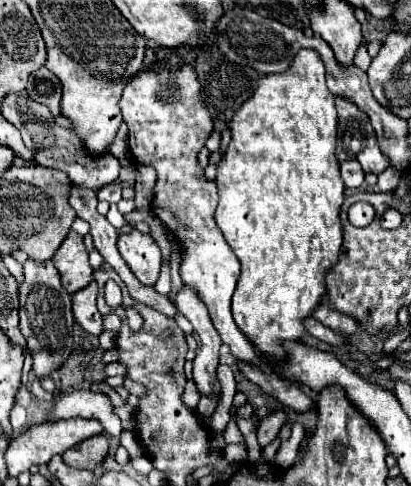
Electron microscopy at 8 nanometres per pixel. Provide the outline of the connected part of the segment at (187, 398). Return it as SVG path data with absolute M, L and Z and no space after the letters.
M187 379L182 401L191 410L196 410L200 400L200 395L194 385L193 380Z

